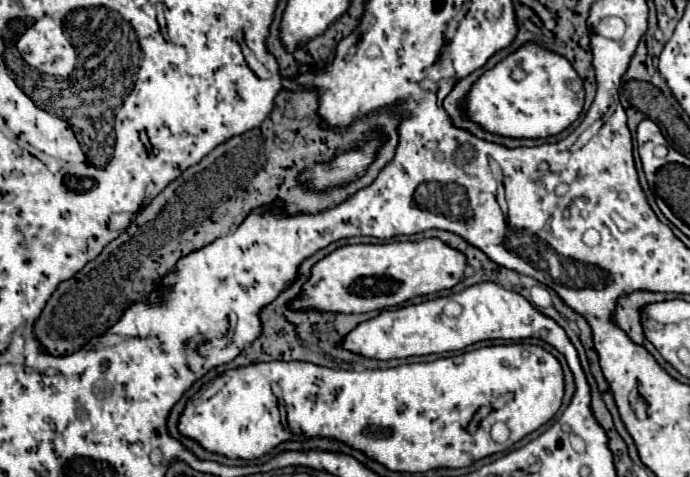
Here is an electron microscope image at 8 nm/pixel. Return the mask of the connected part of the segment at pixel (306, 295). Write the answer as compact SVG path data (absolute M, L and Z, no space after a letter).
M437 237L381 245L345 245L313 267L311 279L305 283L301 297L293 301L293 309L367 313L395 307L413 297L455 287L461 281L465 267L465 255L447 243L441 243Z

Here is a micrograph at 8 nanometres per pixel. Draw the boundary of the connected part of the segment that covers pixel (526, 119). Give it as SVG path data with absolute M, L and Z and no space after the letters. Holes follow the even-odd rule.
M527 43L523 45L517 53L509 55L501 63L497 63L493 69L489 69L471 89L469 93L469 103L467 103L467 115L479 123L485 131L505 135L505 137L549 137L557 135L563 129L567 129L583 111L583 83L579 75L573 71L573 65L567 59L561 59L561 55L553 55L551 51L545 51L537 43ZM513 69L521 69L525 77L521 81L515 81L511 77Z

